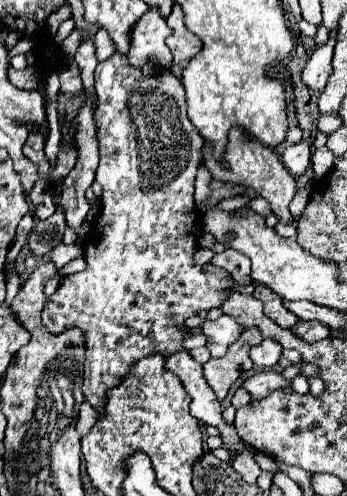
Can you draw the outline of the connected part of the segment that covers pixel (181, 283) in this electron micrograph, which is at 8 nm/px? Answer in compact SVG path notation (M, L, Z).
M122 54L100 62L94 72L96 78L96 122L100 144L100 166L96 182L102 186L100 218L86 236L86 268L78 274L66 276L58 290L48 298L42 322L50 334L62 334L68 328L80 328L86 336L86 364L82 394L84 400L102 416L106 406L106 392L116 388L130 372L130 366L154 352L172 354L182 348L182 338L188 336L184 320L196 316L200 310L222 306L234 282L228 272L210 264L194 266L194 252L198 250L200 214L194 204L194 176L202 160L204 140L186 116L186 94L182 82L170 72L154 78L144 78L134 70Z

